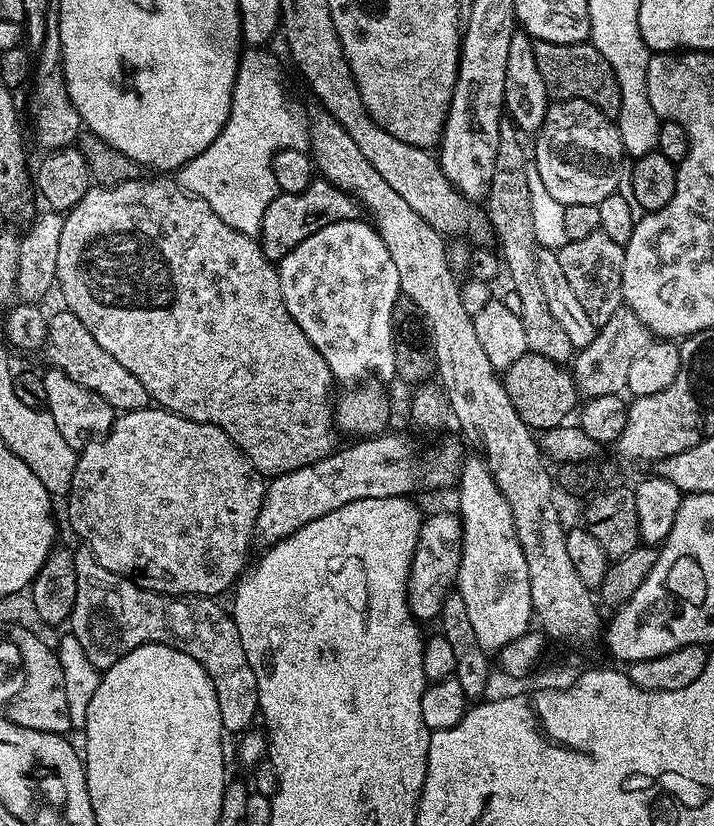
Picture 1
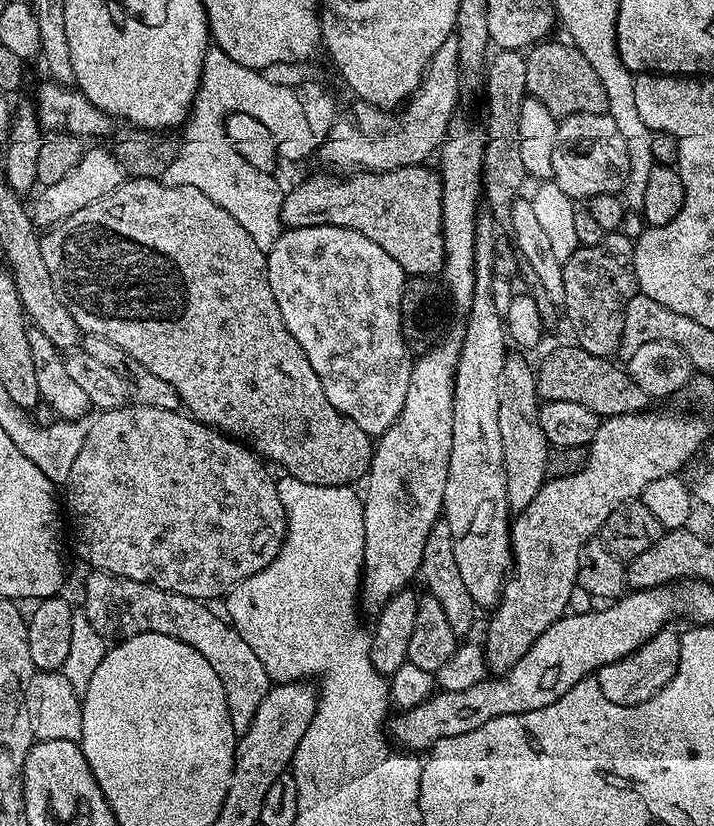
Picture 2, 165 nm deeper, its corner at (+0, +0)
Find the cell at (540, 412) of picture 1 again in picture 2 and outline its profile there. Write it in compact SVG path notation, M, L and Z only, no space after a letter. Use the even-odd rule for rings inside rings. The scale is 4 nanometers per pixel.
M569 342L565 348L550 353L541 362L540 368L535 369L535 374L541 401L578 402L578 406L586 406L601 418L642 412L650 404L650 398L642 386L638 386L638 382L634 382L631 374L615 359L590 354L575 342Z

